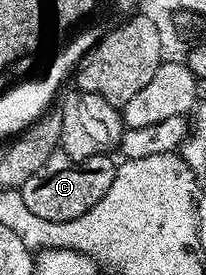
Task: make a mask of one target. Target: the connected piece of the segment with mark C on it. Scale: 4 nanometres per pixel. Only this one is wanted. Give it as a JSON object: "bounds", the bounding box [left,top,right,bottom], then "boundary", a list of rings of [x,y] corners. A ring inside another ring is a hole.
{"bounds":[21,150,117,223],"boundary":[[[63,150],[54,151],[49,161],[45,161],[45,165],[41,165],[29,181],[25,181],[21,189],[25,206],[37,217],[45,217],[45,221],[56,223],[80,219],[103,200],[105,193],[109,193],[117,166],[116,160],[111,158],[110,154],[106,154],[89,157],[85,161],[73,161],[73,157]]]}

